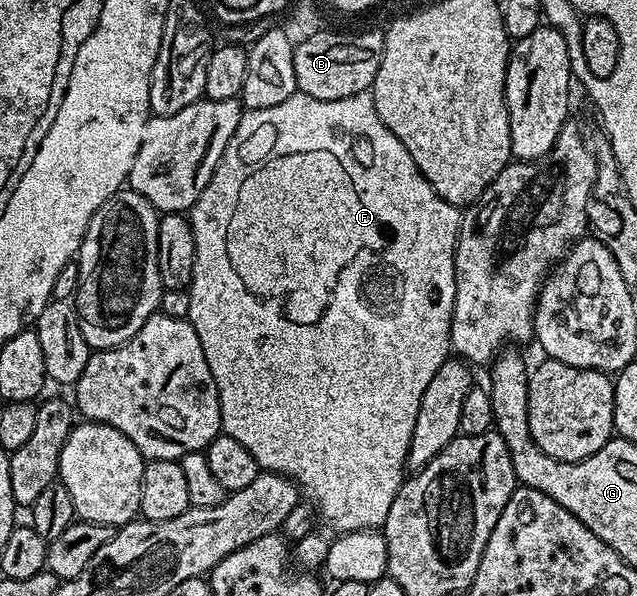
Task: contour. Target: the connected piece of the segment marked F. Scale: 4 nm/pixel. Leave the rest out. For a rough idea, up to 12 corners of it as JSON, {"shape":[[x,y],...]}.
{"shape":[[370,92],[243,111],[188,219],[222,432],[381,529],[459,205]]}

